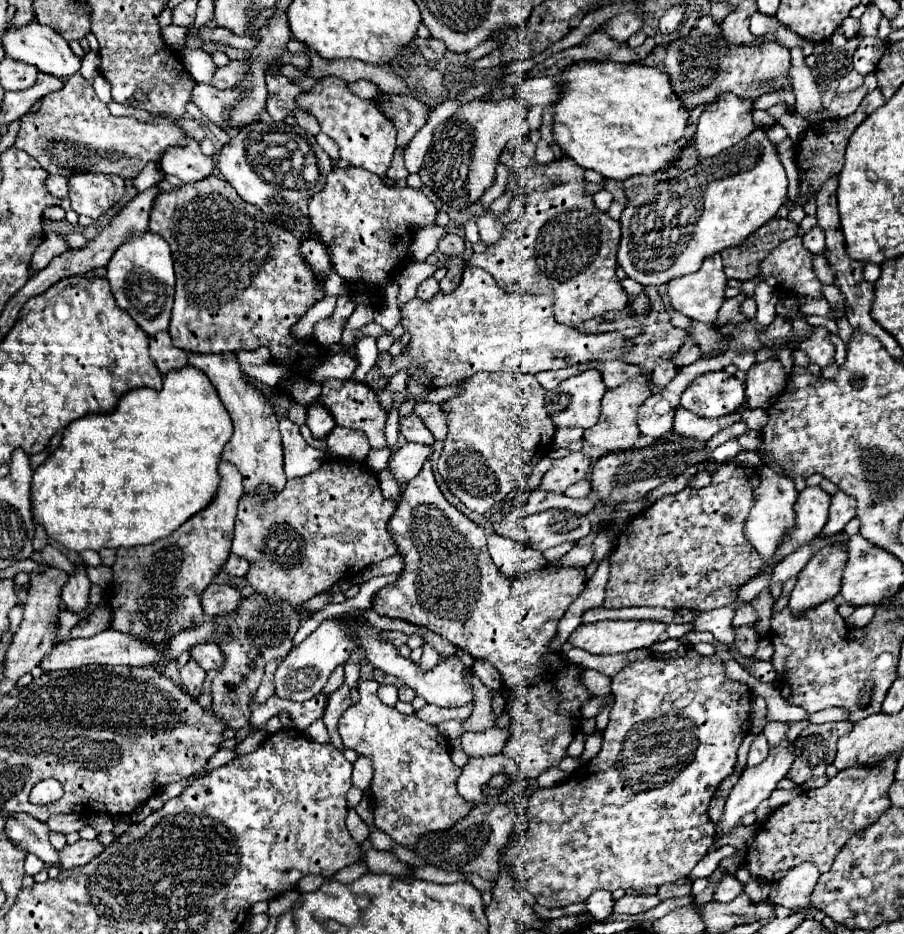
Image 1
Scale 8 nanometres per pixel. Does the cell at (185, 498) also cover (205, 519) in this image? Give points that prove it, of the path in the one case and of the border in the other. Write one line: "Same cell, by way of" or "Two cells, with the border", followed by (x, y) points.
Two cells, with the border (166, 536), (175, 532), (186, 520), (189, 520), (194, 514), (197, 514), (210, 504), (214, 495), (216, 495), (220, 477)

